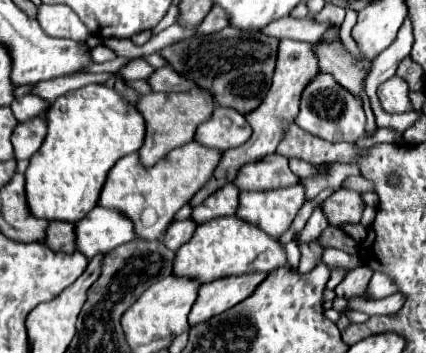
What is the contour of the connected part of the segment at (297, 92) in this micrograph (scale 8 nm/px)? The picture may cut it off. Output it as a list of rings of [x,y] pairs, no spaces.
[[[280,40],[278,46],[278,62],[276,62],[276,72],[274,72],[274,82],[266,94],[266,98],[262,100],[262,104],[252,110],[250,114],[246,114],[244,118],[250,122],[252,126],[252,136],[248,142],[244,142],[242,146],[234,148],[234,150],[226,150],[222,154],[220,164],[216,166],[212,180],[202,188],[202,196],[208,196],[210,192],[218,190],[218,186],[224,186],[226,182],[232,182],[236,176],[236,170],[248,162],[254,162],[258,158],[270,156],[276,152],[278,142],[282,140],[282,134],[286,130],[286,126],[294,120],[294,116],[298,114],[298,106],[300,106],[300,96],[302,96],[302,88],[306,88],[318,74],[318,58],[316,58],[316,42],[298,42],[298,40]]]

